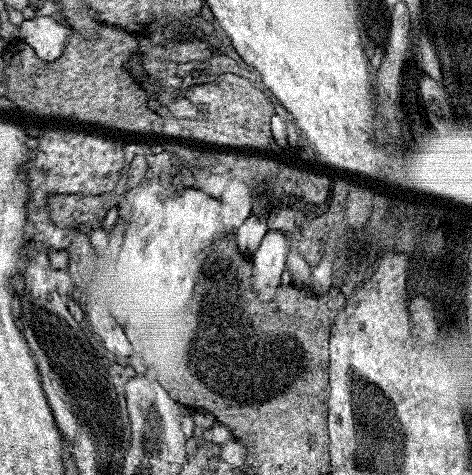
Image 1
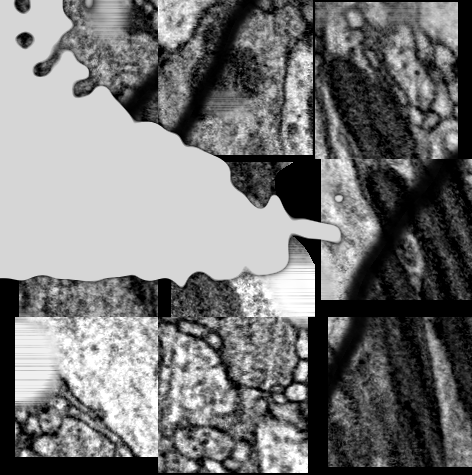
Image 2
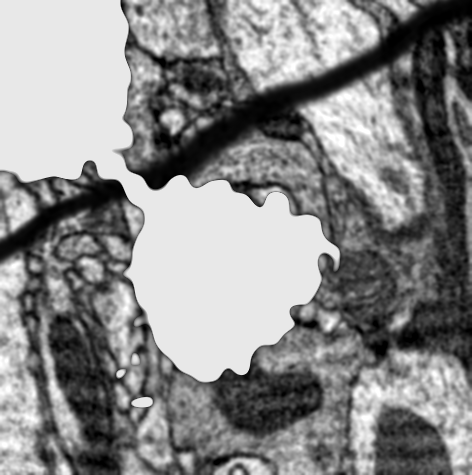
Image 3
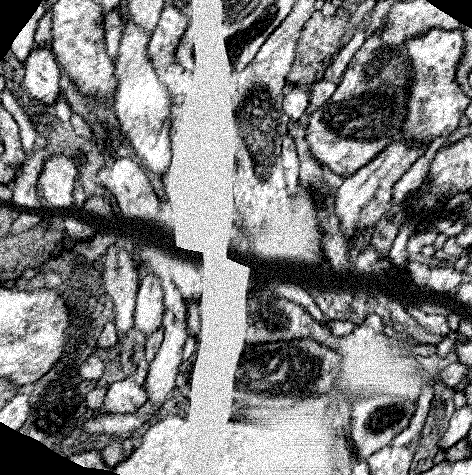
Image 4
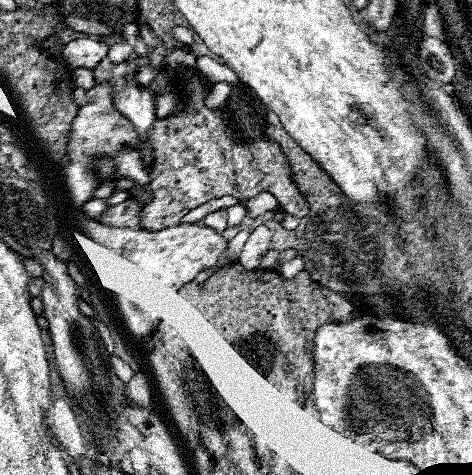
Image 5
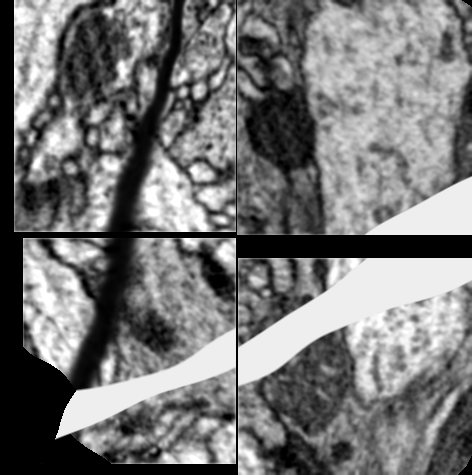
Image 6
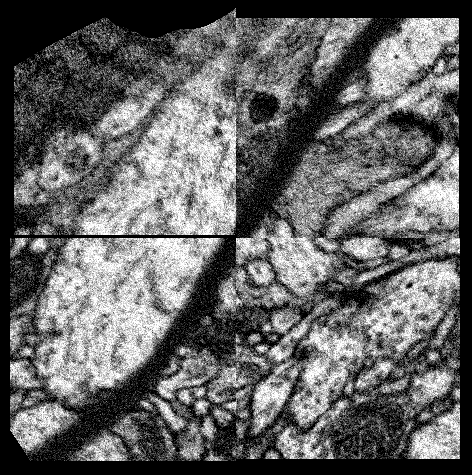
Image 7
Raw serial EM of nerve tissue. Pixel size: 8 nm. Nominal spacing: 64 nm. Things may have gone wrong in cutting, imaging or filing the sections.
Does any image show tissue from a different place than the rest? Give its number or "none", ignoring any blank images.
4

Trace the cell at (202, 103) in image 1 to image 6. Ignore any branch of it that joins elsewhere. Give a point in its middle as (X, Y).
(227, 128)

